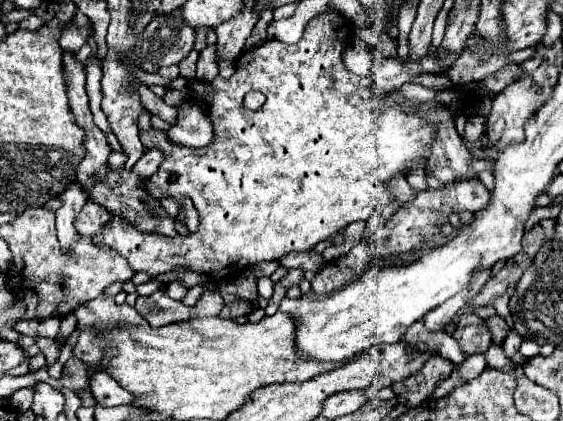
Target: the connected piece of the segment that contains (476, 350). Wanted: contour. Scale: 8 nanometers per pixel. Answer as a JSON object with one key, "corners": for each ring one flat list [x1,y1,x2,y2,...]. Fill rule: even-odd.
{"corners":[[471,324,471,326,459,326,453,334,463,354,483,354,491,346,491,334,485,324]]}

